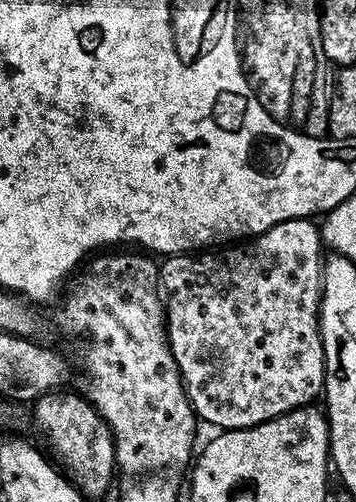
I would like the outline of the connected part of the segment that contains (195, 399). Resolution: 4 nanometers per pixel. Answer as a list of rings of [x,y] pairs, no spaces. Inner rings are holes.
[[[313,218],[289,219],[272,225],[263,235],[255,235],[249,241],[215,250],[213,253],[187,253],[163,258],[160,263],[160,287],[164,292],[166,309],[166,336],[172,349],[172,357],[182,374],[182,384],[195,416],[222,431],[235,431],[241,427],[255,427],[269,419],[286,415],[297,407],[305,407],[315,402],[314,398],[323,394],[322,382],[326,376],[324,369],[324,349],[318,328],[318,306],[322,300],[322,264],[324,262],[324,240],[320,227]]]

